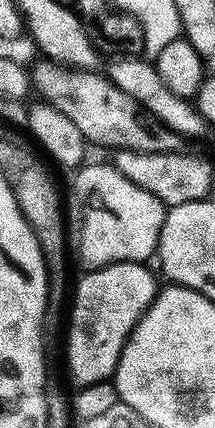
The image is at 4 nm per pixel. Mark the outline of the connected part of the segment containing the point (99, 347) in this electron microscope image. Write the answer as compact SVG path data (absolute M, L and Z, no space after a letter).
M114 262L112 266L106 266L100 270L93 270L82 275L79 287L74 287L75 303L70 303L71 327L67 330L67 366L71 369L71 378L76 387L97 384L108 381L114 375L119 354L123 351L123 345L127 342L131 330L139 323L151 301L157 293L155 278L147 271L148 267L142 262Z

